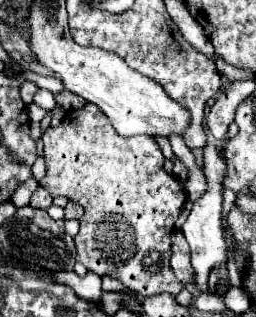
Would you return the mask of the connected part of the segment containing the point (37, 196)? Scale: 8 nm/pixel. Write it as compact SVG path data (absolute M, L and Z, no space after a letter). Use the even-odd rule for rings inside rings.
M38 187L38 189L32 193L30 205L32 205L32 207L38 207L38 209L48 209L48 207L52 205L52 197L50 197L48 191L44 191L42 187Z

